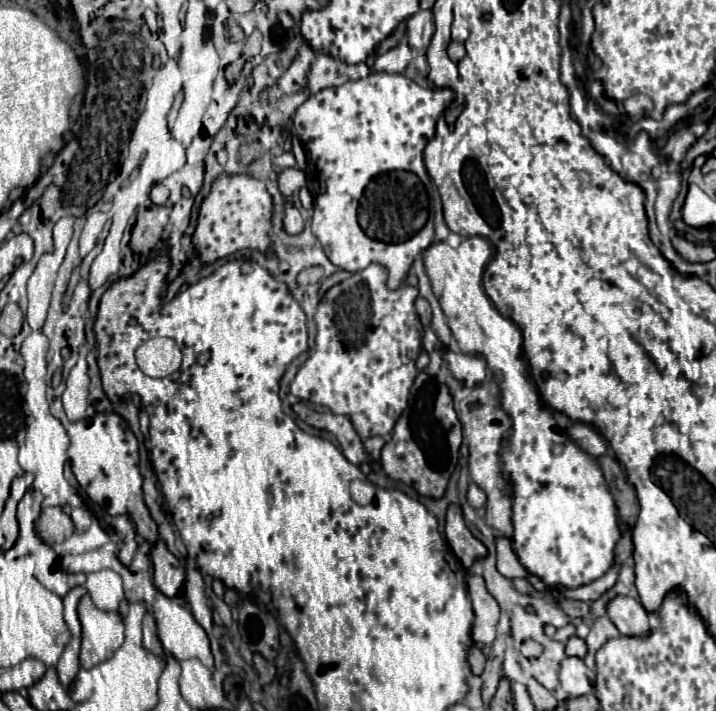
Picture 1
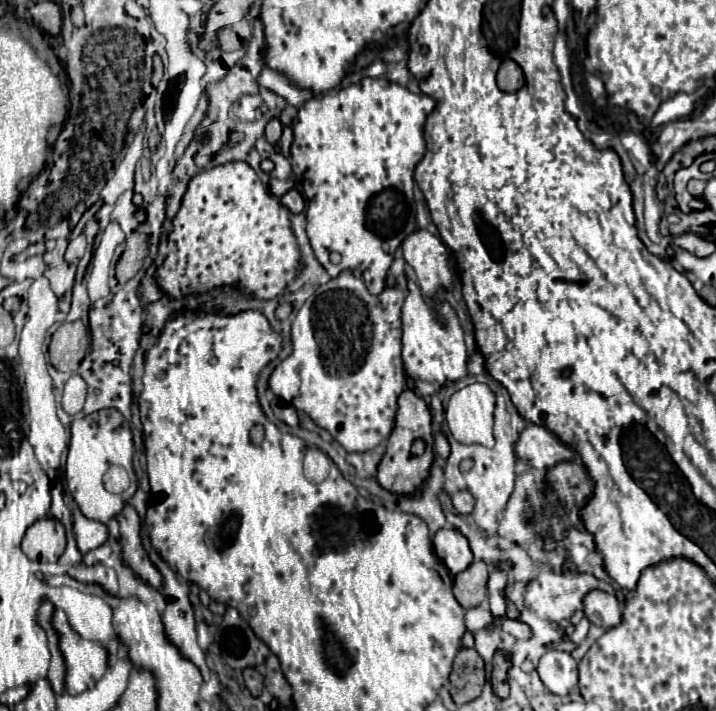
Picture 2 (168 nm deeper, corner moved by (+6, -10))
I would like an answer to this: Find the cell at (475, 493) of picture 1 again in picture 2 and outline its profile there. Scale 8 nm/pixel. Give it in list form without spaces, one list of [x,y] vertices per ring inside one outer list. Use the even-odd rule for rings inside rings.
[[[460,490],[458,494],[452,494],[452,504],[460,514],[470,514],[474,508],[474,496],[468,490]]]

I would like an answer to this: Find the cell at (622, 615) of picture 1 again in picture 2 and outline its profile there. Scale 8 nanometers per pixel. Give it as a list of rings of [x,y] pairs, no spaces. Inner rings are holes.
[[[590,590],[590,594],[586,594],[582,602],[584,614],[592,624],[598,624],[602,628],[612,628],[620,624],[622,606],[614,594],[608,594],[604,590]]]

